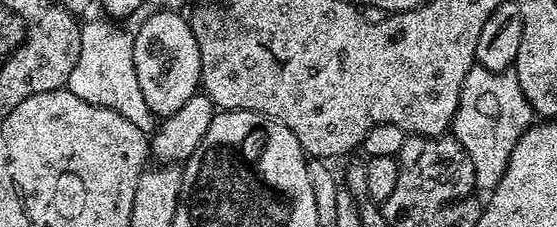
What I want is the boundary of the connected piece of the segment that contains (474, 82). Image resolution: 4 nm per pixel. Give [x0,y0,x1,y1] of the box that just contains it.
[450,66,533,193]

